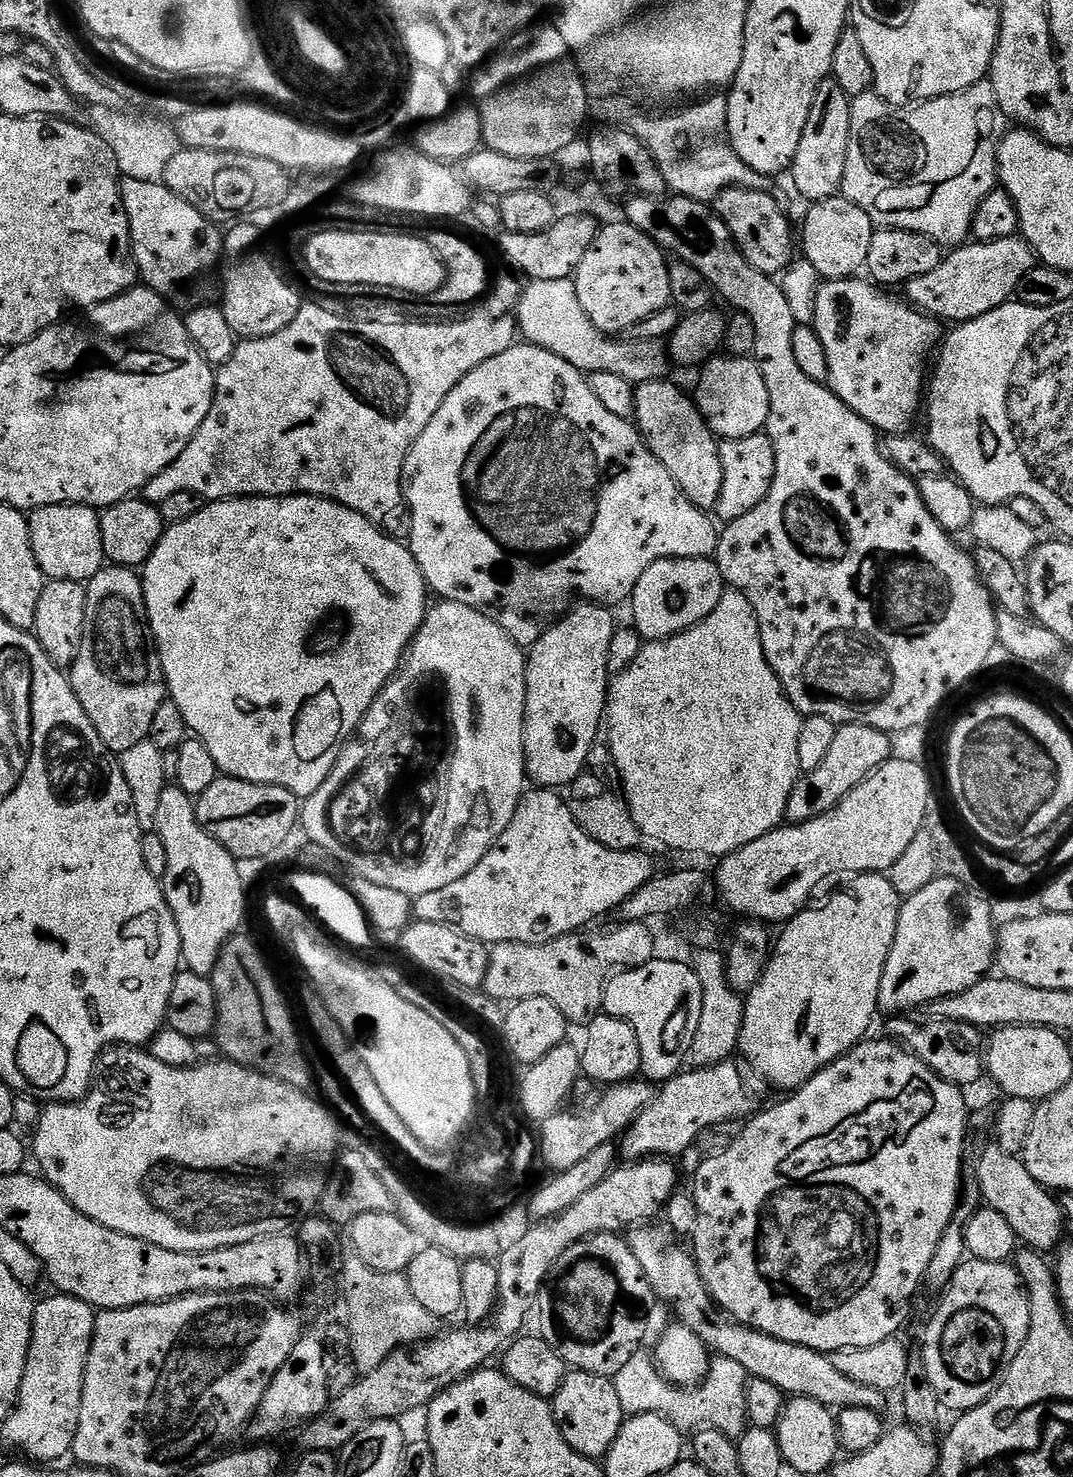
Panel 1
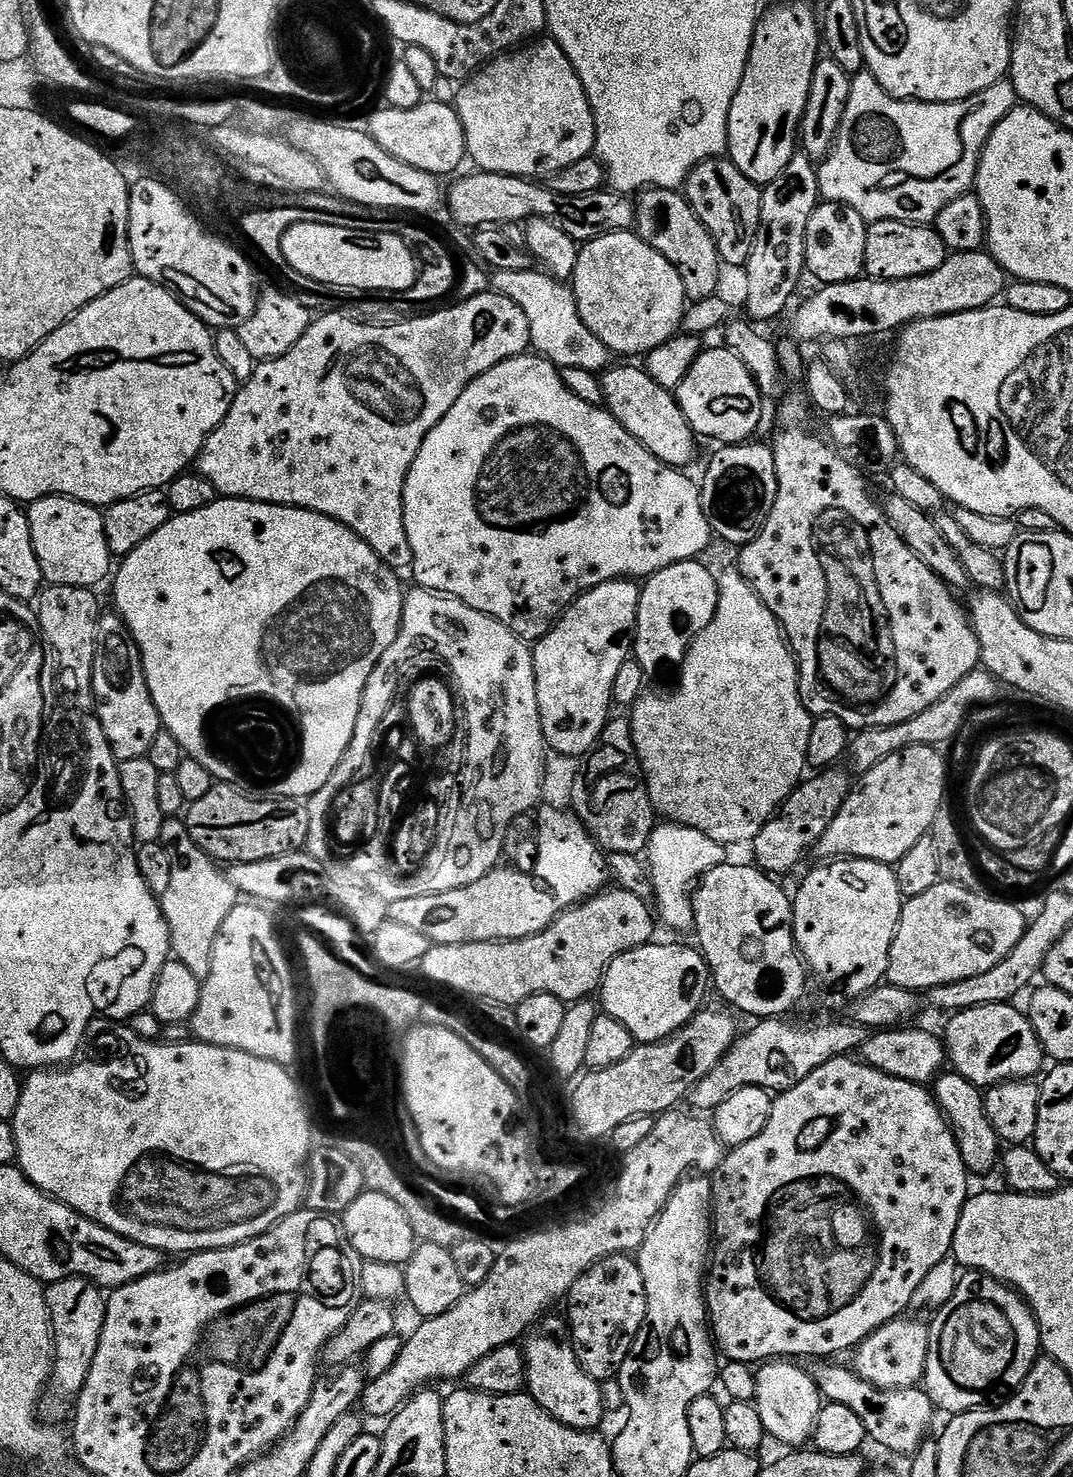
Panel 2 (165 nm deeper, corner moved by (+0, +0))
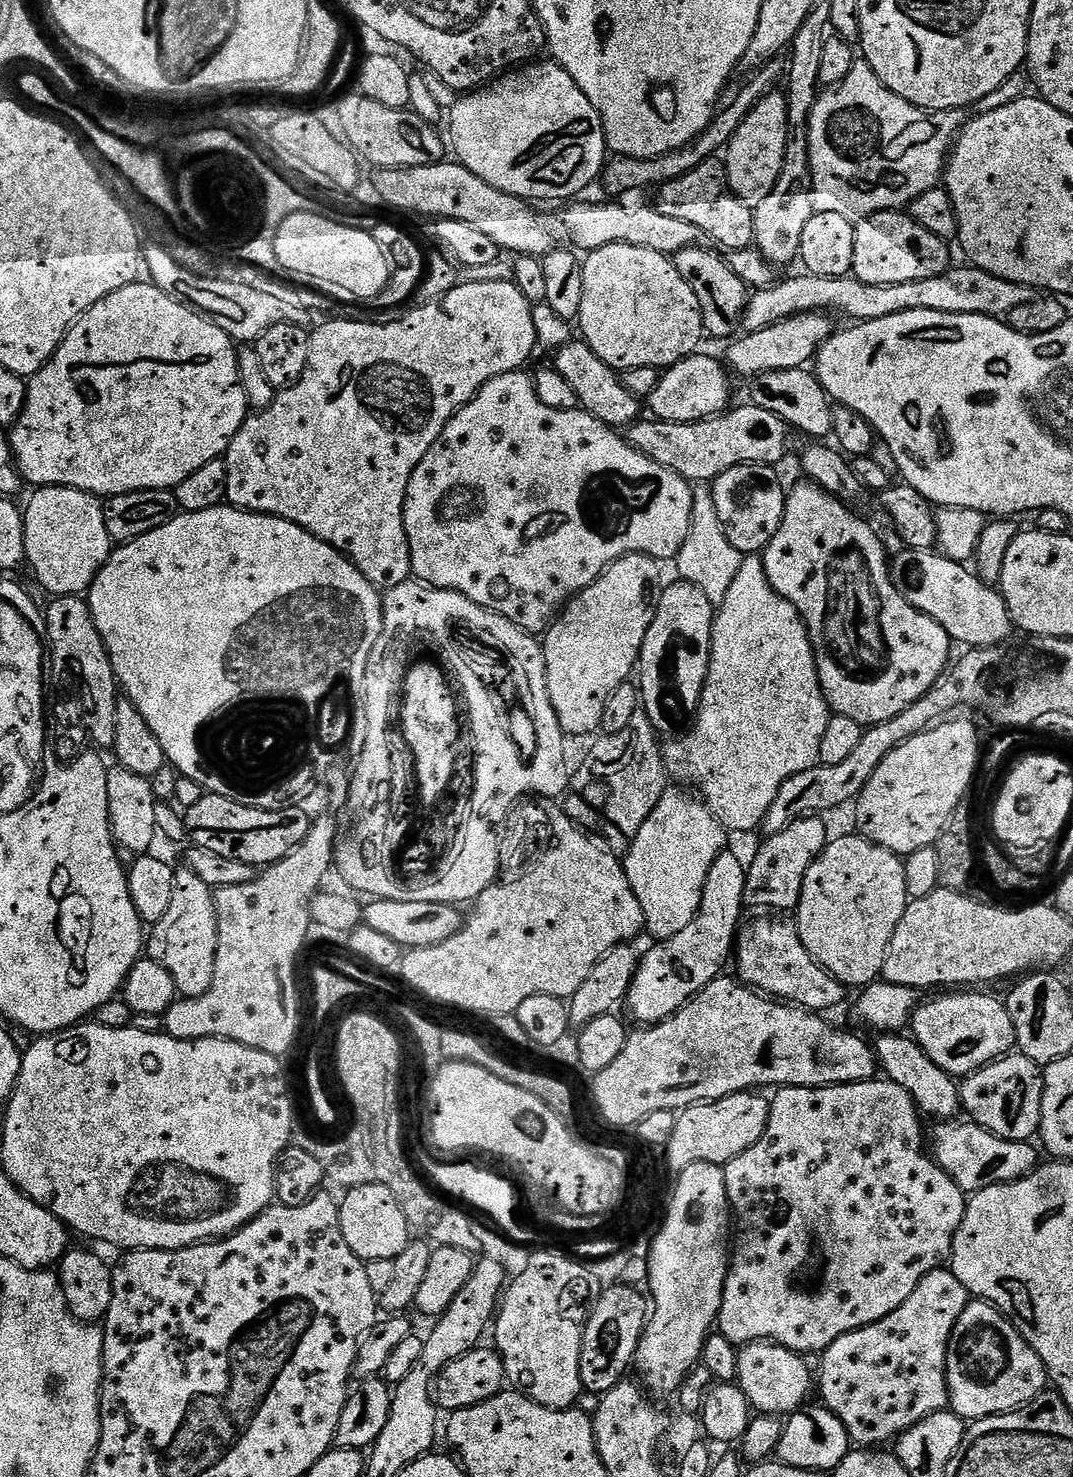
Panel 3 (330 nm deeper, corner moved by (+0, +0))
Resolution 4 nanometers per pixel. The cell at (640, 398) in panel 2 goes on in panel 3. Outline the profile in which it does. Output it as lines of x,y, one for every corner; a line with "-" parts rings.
583,339
569,340
561,348
555,349
554,356
554,366
558,374
562,374
566,382
570,382
574,394
578,394
578,402
583,411
589,412
608,427
617,430
627,429
641,419
641,397
630,394
630,390
626,390
621,373
606,362
602,362
602,358
598,358
598,354
594,354
594,350
590,350
590,346
585,344

